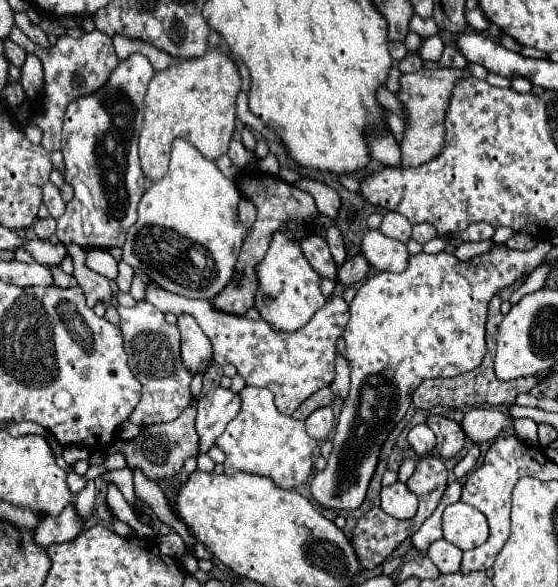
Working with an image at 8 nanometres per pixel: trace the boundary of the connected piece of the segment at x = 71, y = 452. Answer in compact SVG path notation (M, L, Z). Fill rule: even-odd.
M68 446L68 448L64 450L64 460L66 460L70 466L74 466L74 462L80 460L80 458L88 458L88 450L86 450L84 446Z

